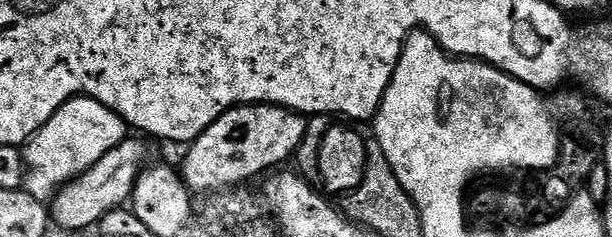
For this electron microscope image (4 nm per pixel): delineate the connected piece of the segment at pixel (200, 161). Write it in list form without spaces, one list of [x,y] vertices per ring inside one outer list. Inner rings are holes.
[[[250,104],[247,106],[234,106],[232,110],[228,110],[226,114],[223,116],[219,116],[219,120],[215,120],[212,122],[209,127],[207,127],[198,138],[194,140],[194,142],[191,143],[191,145],[188,147],[189,150],[185,154],[185,163],[182,164],[182,166],[179,166],[179,173],[182,178],[185,180],[185,185],[189,187],[190,191],[196,192],[197,190],[201,194],[209,194],[212,195],[214,192],[225,192],[228,191],[230,188],[237,188],[240,186],[237,186],[240,184],[240,182],[245,182],[248,180],[248,178],[253,178],[256,176],[256,174],[261,174],[264,172],[264,170],[272,171],[274,168],[272,166],[277,166],[280,164],[280,162],[285,162],[294,157],[296,155],[297,150],[299,147],[301,147],[301,141],[303,140],[303,136],[305,135],[305,124],[306,124],[307,118],[306,115],[303,114],[296,114],[293,110],[284,110],[282,106],[267,106],[264,104]]]

